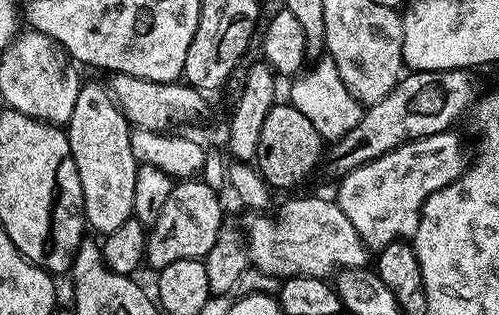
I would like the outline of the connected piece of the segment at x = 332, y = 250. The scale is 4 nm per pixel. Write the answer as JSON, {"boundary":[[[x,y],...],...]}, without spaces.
{"boundary":[[[293,198],[281,206],[282,214],[272,218],[269,212],[253,212],[244,220],[244,234],[248,238],[249,260],[252,269],[265,273],[267,276],[280,280],[286,278],[312,278],[328,279],[342,270],[359,270],[370,261],[371,254],[365,242],[355,232],[351,220],[343,216],[343,208],[337,206],[336,201],[325,198]]]}

